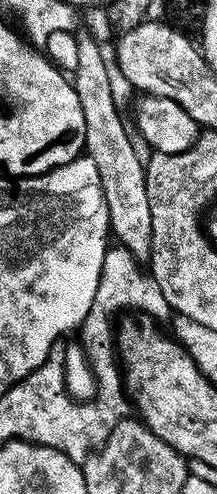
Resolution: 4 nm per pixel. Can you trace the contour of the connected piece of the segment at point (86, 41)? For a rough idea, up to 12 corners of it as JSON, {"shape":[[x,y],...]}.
{"shape":[[76,35],[75,85],[111,234],[152,256],[146,163],[117,107],[101,46]]}

